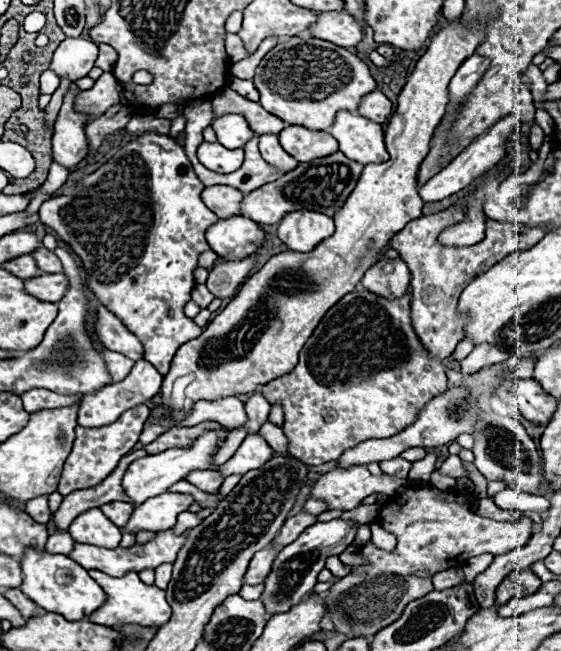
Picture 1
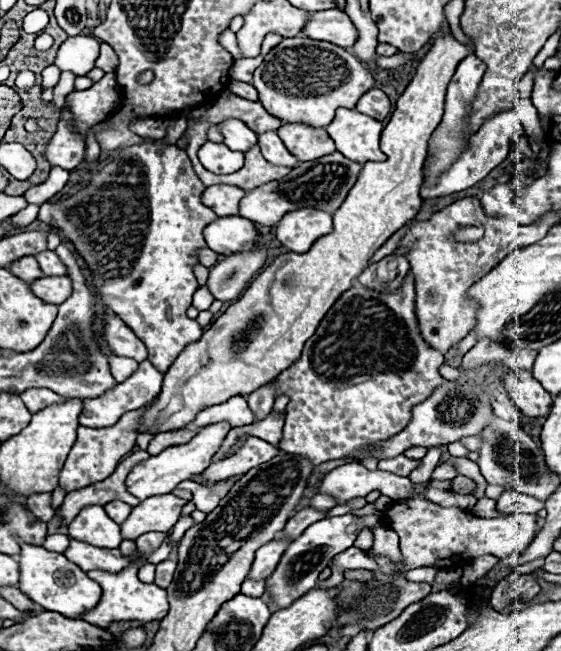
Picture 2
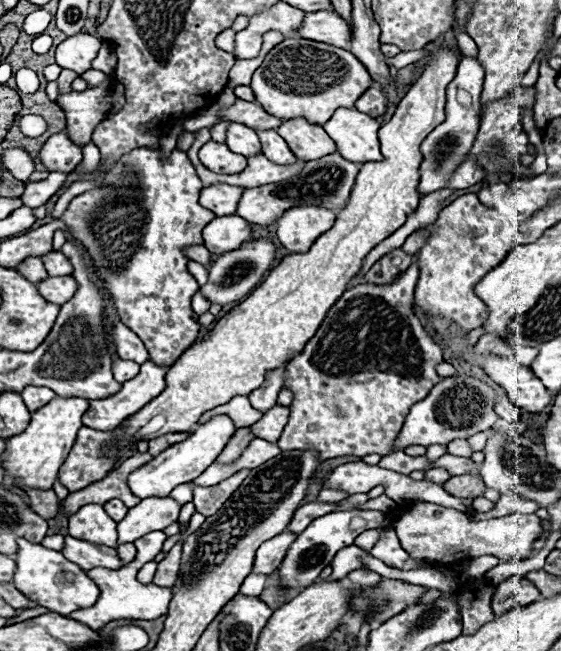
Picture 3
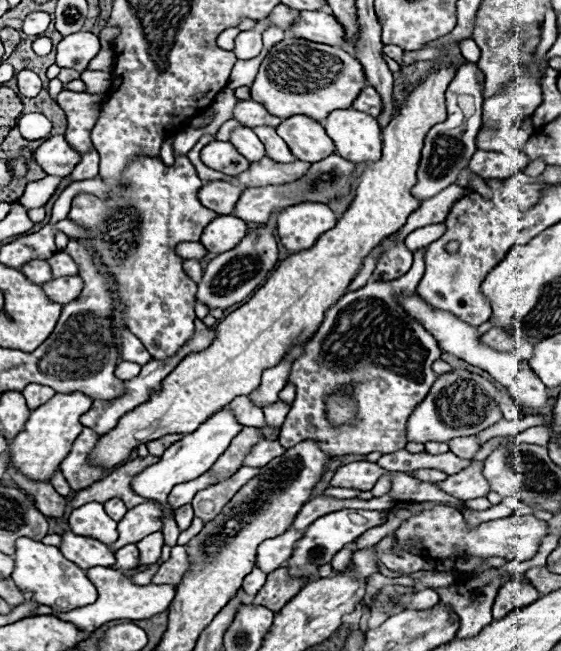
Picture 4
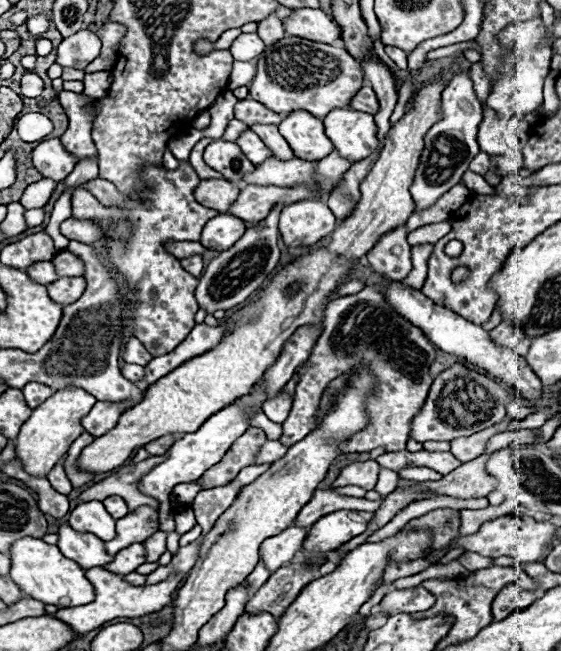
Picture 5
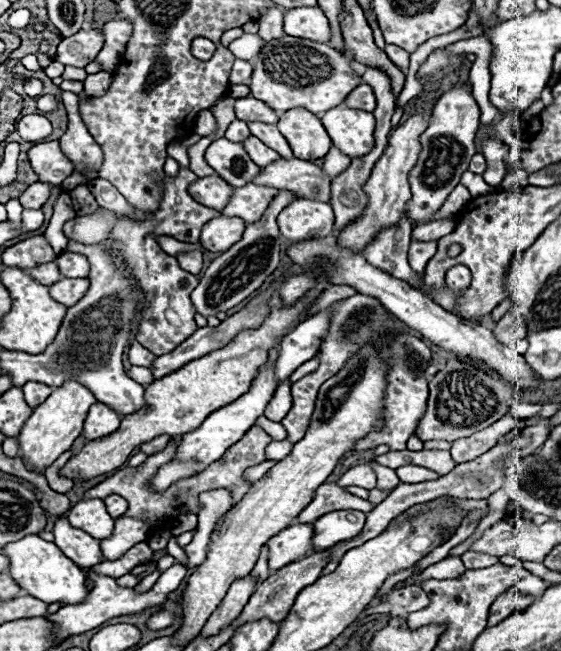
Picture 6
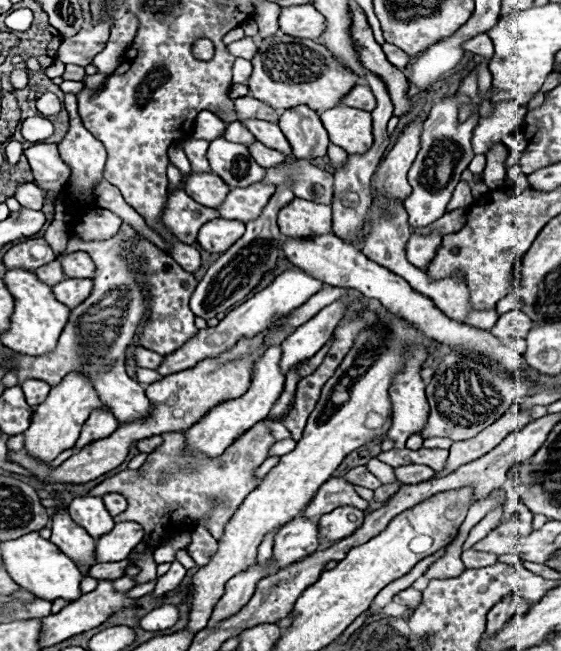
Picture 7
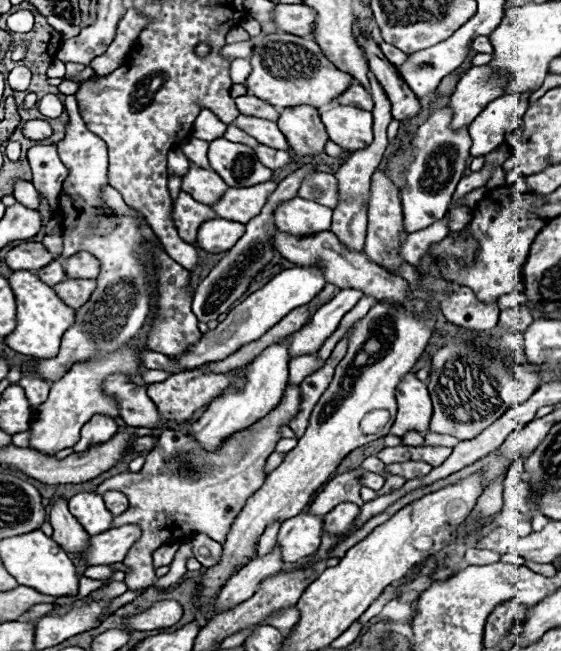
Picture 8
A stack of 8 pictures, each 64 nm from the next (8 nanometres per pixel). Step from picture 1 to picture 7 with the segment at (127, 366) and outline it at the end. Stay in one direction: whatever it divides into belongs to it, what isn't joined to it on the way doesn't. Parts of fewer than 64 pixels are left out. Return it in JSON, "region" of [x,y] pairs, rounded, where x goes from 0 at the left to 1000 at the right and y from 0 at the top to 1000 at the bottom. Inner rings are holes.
{"region":[[[242,565],[242,581],[250,590],[271,590],[278,584],[285,584],[289,578],[278,568],[264,568],[264,565]]]}

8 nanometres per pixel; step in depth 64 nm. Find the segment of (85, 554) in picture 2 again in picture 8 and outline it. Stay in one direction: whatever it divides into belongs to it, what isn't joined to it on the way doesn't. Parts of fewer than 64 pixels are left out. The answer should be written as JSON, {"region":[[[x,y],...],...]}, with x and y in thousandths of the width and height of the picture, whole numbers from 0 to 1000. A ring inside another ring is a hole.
{"region":[[[114,765],[93,774],[89,805],[96,811],[93,829],[100,829],[100,836],[107,836],[125,851],[150,851],[150,842],[160,836],[160,820],[121,786],[121,771]]]}

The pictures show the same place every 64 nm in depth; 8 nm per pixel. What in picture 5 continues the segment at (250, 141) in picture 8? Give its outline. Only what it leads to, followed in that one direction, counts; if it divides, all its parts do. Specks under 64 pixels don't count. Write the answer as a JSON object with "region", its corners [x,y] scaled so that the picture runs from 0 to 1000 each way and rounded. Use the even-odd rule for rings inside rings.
{"region":[[[410,184],[399,206],[396,206],[396,215],[421,215],[428,209],[428,203],[435,203],[442,194],[428,184]]]}

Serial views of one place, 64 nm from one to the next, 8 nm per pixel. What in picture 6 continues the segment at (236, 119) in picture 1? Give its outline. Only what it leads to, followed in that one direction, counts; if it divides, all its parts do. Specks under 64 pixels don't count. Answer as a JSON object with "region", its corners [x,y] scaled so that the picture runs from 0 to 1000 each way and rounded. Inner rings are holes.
{"region":[[[442,209],[442,212],[435,215],[435,227],[439,227],[439,233],[449,240],[449,246],[453,246],[456,252],[463,252],[463,258],[471,258],[471,255],[481,252],[485,246],[496,246],[496,243],[499,243],[485,227],[478,227],[474,221],[467,221],[456,209]]]}

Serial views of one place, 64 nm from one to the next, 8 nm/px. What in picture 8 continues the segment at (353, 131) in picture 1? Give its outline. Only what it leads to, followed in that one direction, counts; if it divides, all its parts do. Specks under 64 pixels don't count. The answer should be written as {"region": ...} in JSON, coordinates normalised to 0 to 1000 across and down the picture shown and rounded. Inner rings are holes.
{"region":[[[599,163],[574,175],[574,187],[595,221],[613,230],[642,230],[663,218],[663,175],[635,163]]]}

